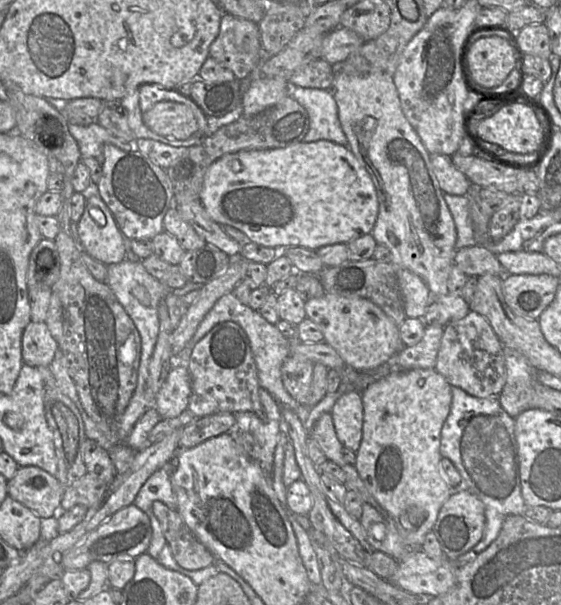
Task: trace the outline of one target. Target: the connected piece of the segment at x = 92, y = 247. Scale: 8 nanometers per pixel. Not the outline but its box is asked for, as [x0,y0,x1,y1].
[77,185,128,266]

